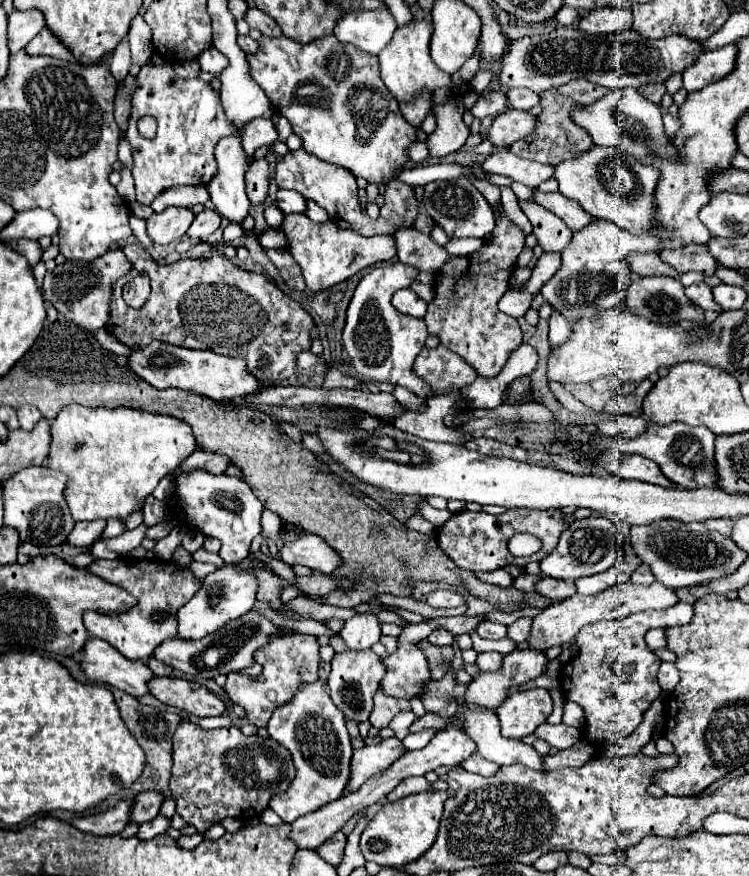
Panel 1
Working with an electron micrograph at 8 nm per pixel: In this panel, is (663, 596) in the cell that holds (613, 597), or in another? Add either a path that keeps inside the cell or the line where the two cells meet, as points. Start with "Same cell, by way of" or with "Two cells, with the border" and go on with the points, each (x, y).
Same cell, by way of (658, 593)

